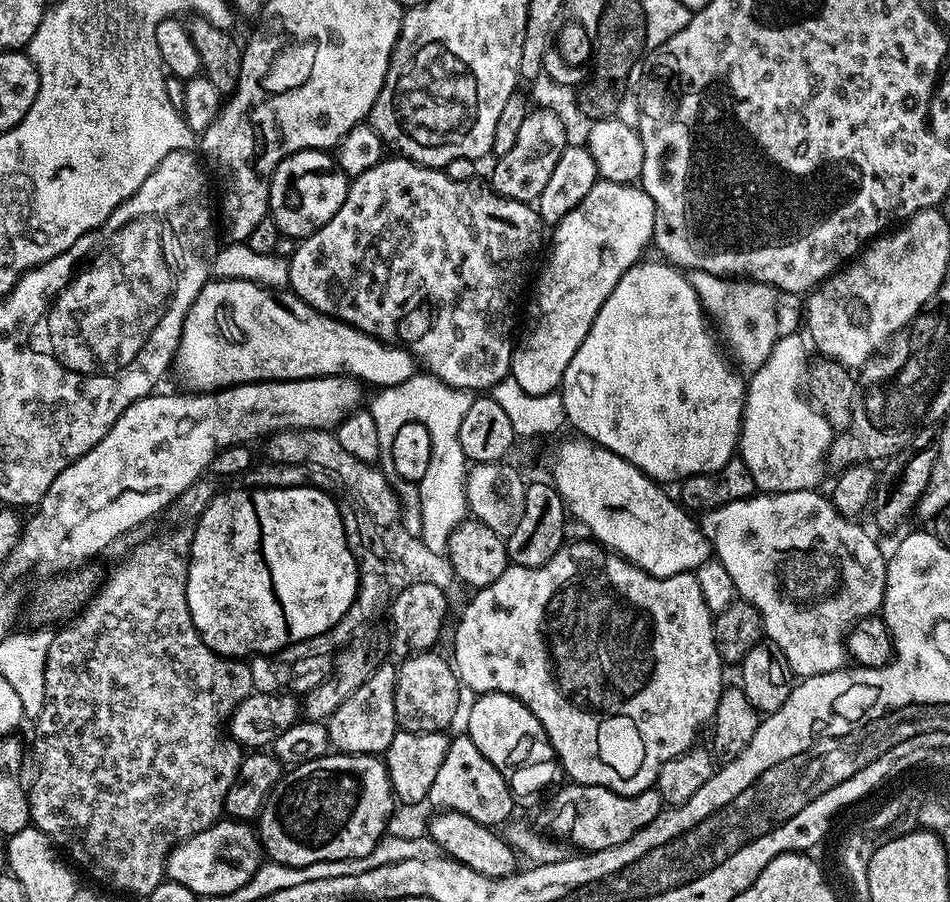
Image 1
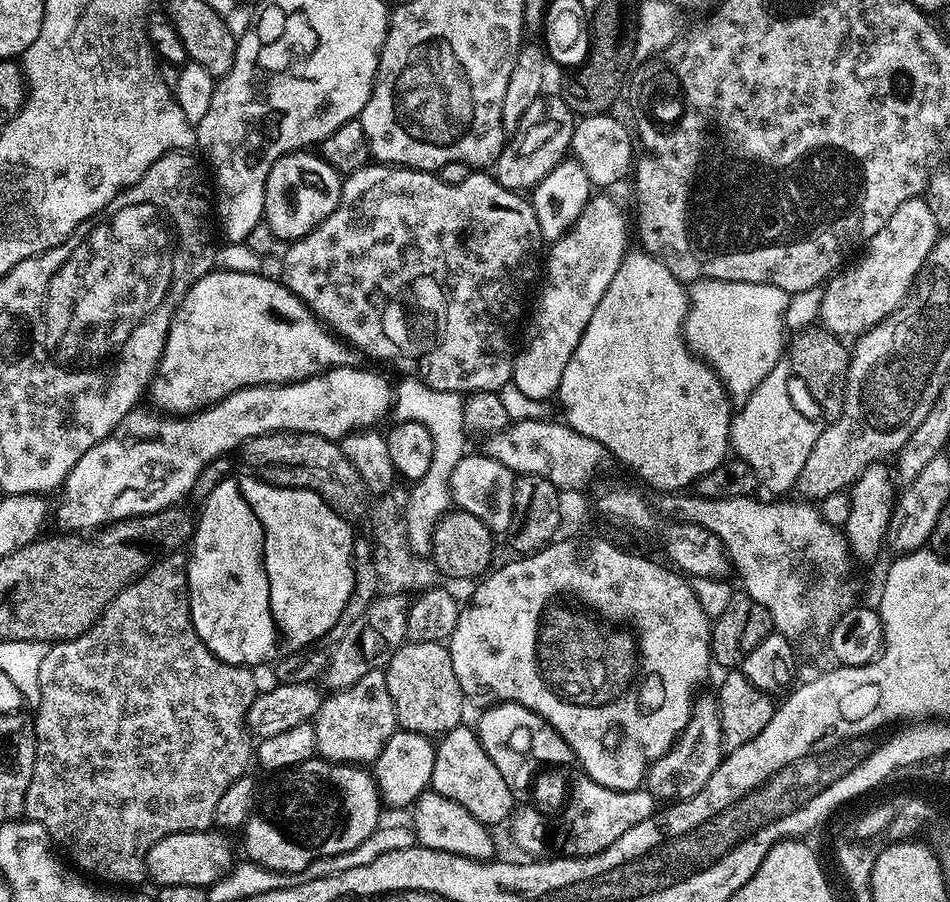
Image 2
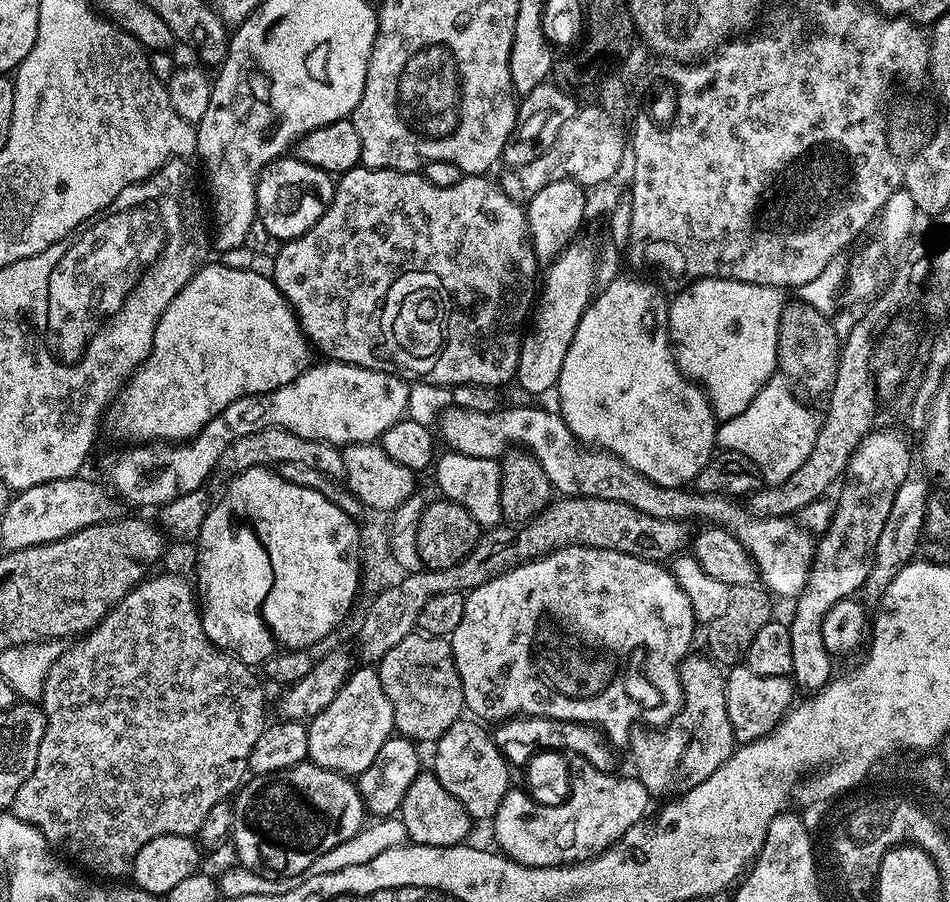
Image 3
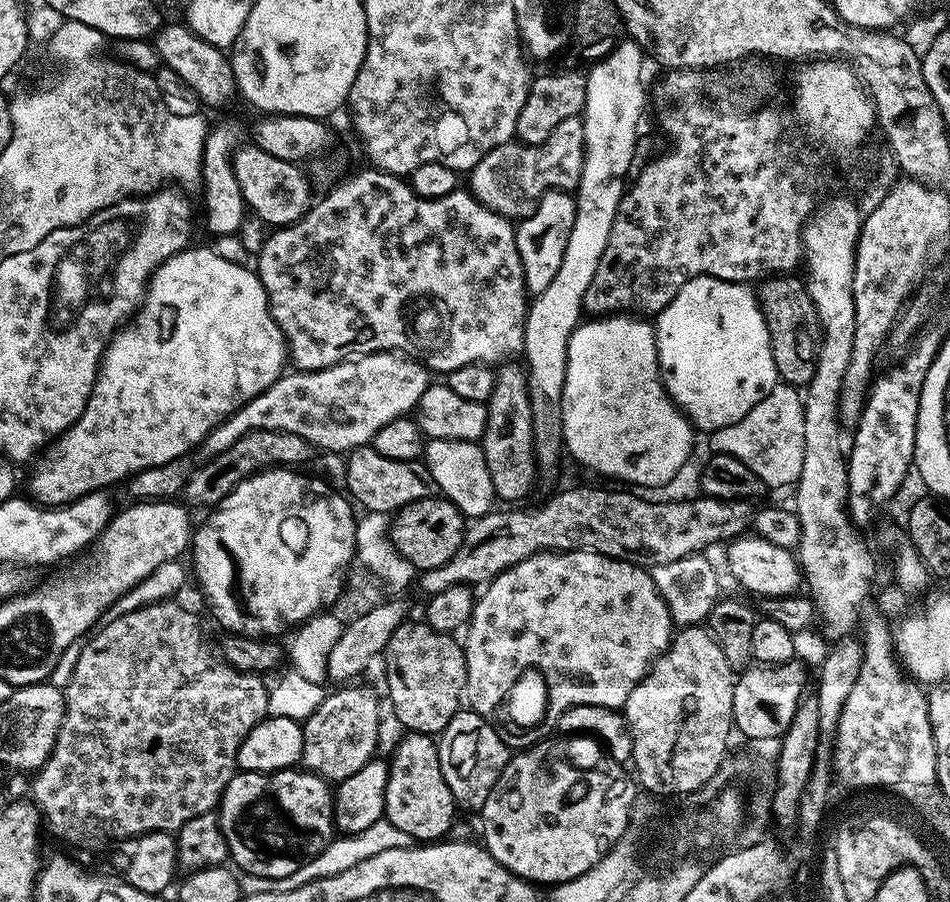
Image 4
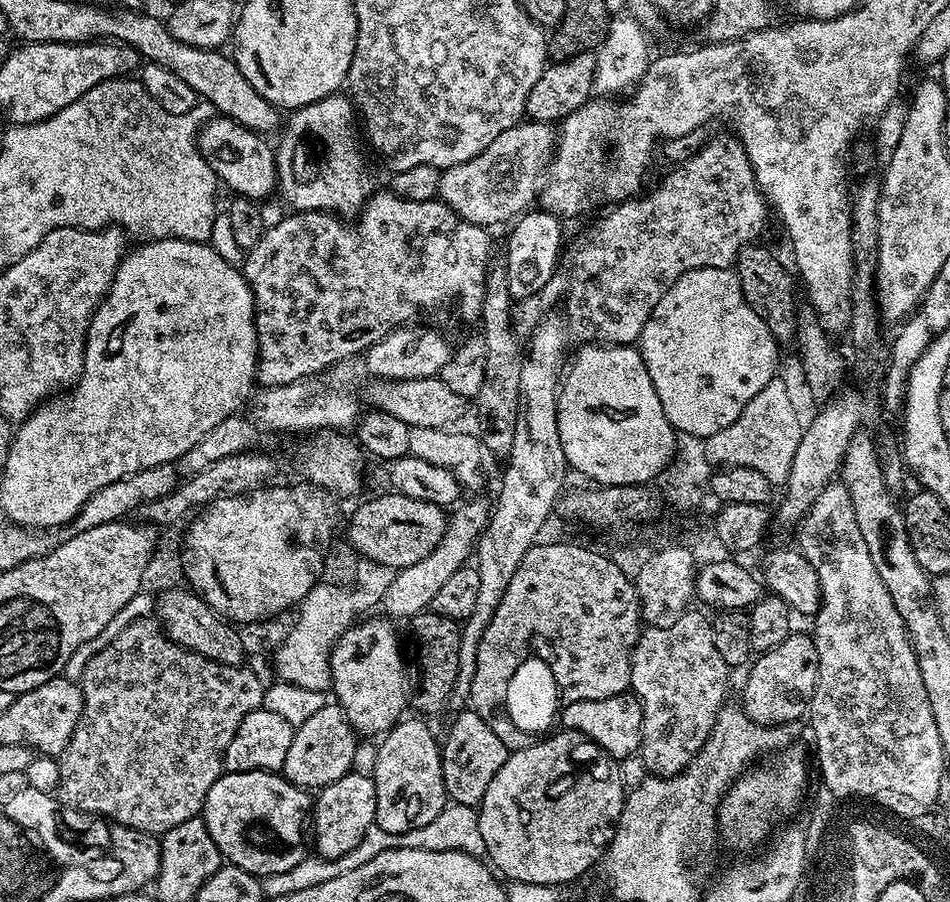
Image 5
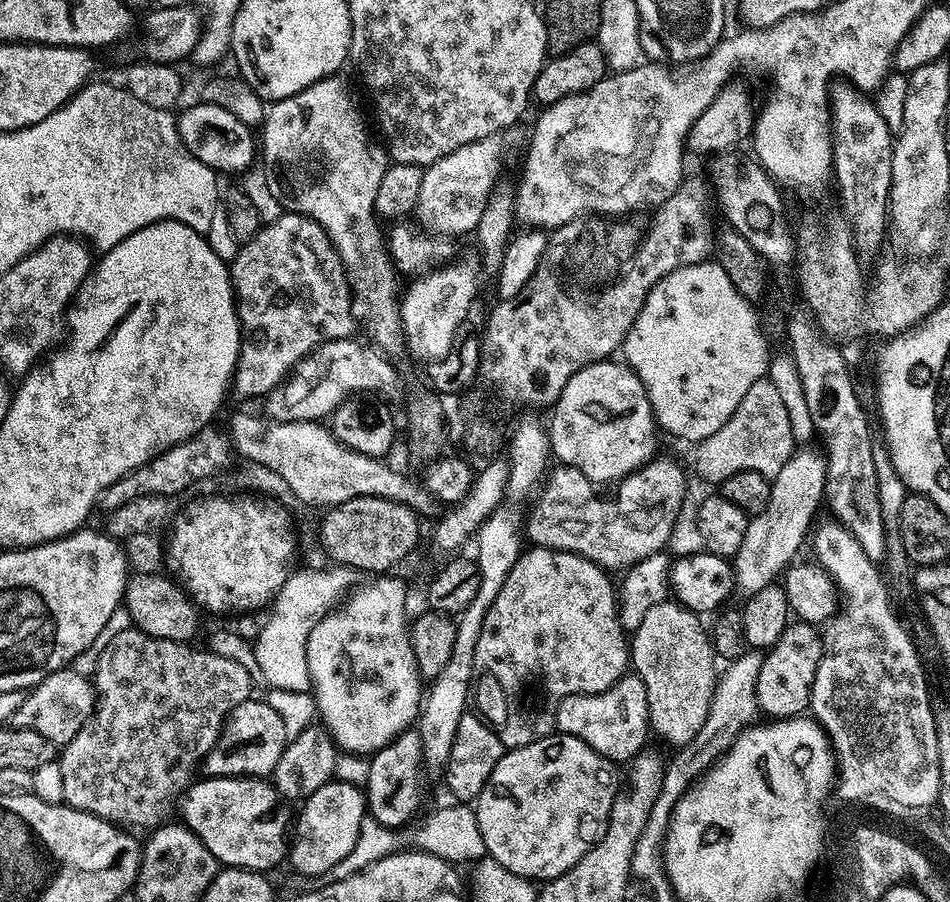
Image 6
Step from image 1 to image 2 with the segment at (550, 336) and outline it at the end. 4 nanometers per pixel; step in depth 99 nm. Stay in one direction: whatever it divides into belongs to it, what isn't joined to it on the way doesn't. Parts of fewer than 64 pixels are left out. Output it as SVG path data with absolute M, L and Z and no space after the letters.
M596 194L589 199L582 214L578 214L572 229L555 241L549 252L547 249L540 297L533 308L531 305L526 320L528 337L525 340L523 337L519 345L512 371L511 384L518 386L526 398L548 402L559 393L566 362L570 362L590 322L590 314L602 302L602 294L606 294L606 286L610 286L629 247L628 232L630 236L629 221L628 224L624 221L619 206L610 197Z

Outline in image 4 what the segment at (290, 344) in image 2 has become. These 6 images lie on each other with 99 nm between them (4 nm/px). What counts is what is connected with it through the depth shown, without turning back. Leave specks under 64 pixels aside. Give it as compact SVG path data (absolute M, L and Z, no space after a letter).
M189 246L184 249L183 252L176 252L167 260L162 262L156 268L156 273L148 280L148 288L144 291L144 302L136 309L136 315L132 317L131 320L127 321L123 326L116 329L116 333L113 334L112 339L108 342L108 347L104 350L104 357L100 360L100 369L96 375L96 381L92 387L92 393L90 398L86 402L86 410L82 410L82 414L78 418L78 422L74 422L74 426L70 426L61 436L57 436L54 443L35 461L36 469L32 472L32 477L28 480L28 492L27 495L31 497L35 503L41 506L57 506L59 504L69 504L72 500L77 500L80 496L85 496L91 492L98 492L101 490L111 489L111 484L116 484L119 480L127 481L129 478L136 475L136 473L146 470L147 468L157 468L163 464L168 464L172 460L180 460L184 458L184 455L191 450L192 447L203 445L204 440L208 435L211 434L214 429L223 423L225 419L235 414L235 412L242 407L244 404L250 402L251 399L254 399L256 395L260 392L267 390L277 379L279 379L282 373L285 371L284 360L286 364L286 359L288 352L286 345L284 343L284 335L282 334L280 327L274 322L272 317L272 312L268 308L268 295L266 290L262 286L260 277L256 275L255 271L251 267L243 268L242 263L237 262L236 260L226 261L226 259L219 256L219 254L213 250L211 247L208 248L195 248L195 246Z

